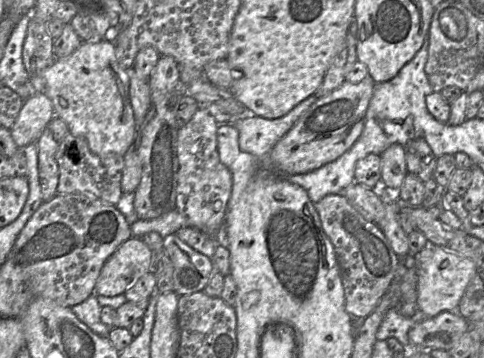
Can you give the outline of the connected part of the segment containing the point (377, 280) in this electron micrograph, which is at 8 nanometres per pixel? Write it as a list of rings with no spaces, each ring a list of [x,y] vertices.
[[[329,194],[314,204],[340,267],[345,309],[356,320],[368,317],[391,285],[399,256],[377,224],[367,221],[341,194]]]

